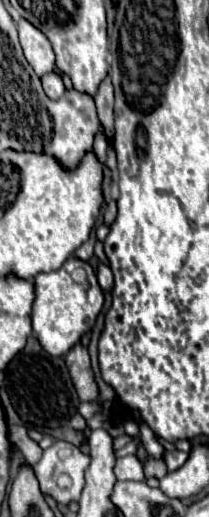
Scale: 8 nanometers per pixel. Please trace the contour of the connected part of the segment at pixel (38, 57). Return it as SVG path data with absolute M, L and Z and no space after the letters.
M19 19L17 27L19 27L21 47L25 51L27 61L35 69L35 73L41 77L41 75L53 71L55 69L55 53L53 53L49 39L27 19Z

